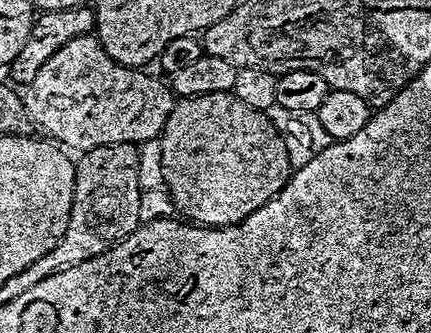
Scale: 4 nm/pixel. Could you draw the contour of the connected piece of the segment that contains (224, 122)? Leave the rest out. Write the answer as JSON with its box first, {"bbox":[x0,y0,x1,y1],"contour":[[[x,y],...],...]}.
{"bbox":[158,92,294,226],"contour":[[[231,92],[179,99],[166,120],[158,145],[163,189],[172,197],[177,211],[198,226],[236,226],[250,212],[262,208],[266,200],[282,192],[294,169],[290,156],[286,156],[286,144],[282,144],[282,136],[270,124],[267,113],[242,104]]]}

